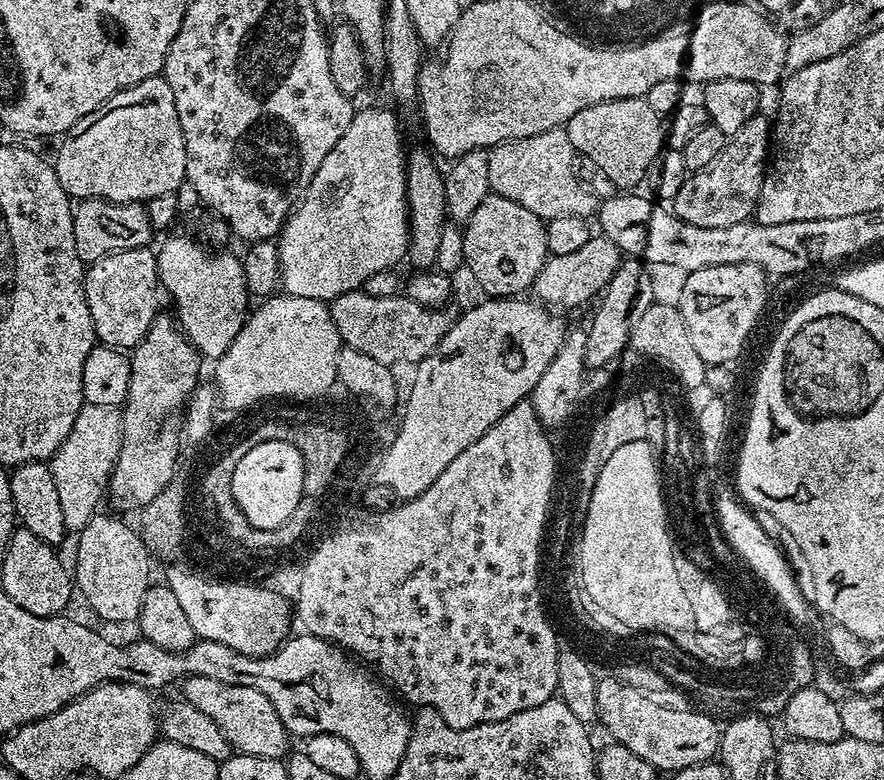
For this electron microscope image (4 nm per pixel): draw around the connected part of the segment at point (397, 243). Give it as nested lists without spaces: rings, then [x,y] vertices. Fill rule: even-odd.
[[[364,108],[353,111],[350,126],[346,126],[346,134],[334,142],[334,148],[322,158],[322,166],[314,174],[314,178],[308,183],[298,203],[288,214],[288,220],[281,226],[280,235],[276,240],[276,249],[280,259],[280,288],[287,295],[298,298],[314,298],[331,302],[347,291],[359,289],[370,278],[370,274],[378,274],[378,270],[387,268],[395,269],[399,260],[403,261],[408,254],[408,203],[406,202],[406,178],[404,177],[404,161],[406,159],[406,148],[400,145],[400,128],[398,116],[387,112],[384,108]]]

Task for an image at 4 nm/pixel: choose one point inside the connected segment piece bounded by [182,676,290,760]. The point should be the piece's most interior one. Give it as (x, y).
(252, 727)

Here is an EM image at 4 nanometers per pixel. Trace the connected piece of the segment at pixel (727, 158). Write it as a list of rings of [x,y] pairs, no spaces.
[[[757,114],[748,119],[738,134],[726,143],[714,162],[691,173],[672,201],[672,211],[694,226],[717,229],[745,223],[759,203],[764,174],[770,158],[771,121]]]

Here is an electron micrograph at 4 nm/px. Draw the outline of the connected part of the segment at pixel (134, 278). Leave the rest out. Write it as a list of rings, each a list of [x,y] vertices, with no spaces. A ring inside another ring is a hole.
[[[151,247],[118,250],[91,261],[84,273],[84,289],[97,341],[121,350],[131,350],[140,344],[161,311],[160,287],[157,253]]]

